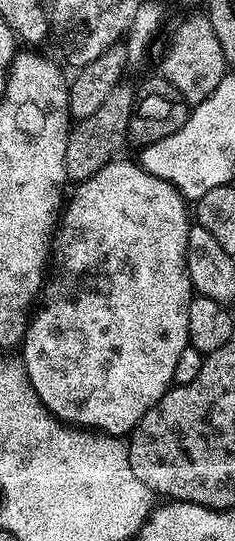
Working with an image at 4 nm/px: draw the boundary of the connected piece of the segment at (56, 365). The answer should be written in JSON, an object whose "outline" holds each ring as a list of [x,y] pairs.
{"outline":[[[113,160],[107,163],[91,178],[77,183],[75,190],[78,191],[71,198],[69,195],[56,227],[48,259],[48,273],[40,291],[40,301],[26,327],[26,336],[20,343],[20,361],[26,367],[28,380],[36,396],[40,396],[40,400],[49,408],[51,414],[67,424],[111,436],[129,435],[134,425],[144,416],[144,412],[148,412],[148,408],[156,405],[170,389],[174,381],[176,360],[180,360],[180,352],[184,352],[184,348],[190,345],[188,308],[192,297],[190,277],[186,271],[186,245],[192,225],[188,217],[187,199],[182,197],[182,193],[171,182],[160,180],[160,176],[152,176],[137,161],[120,161]]]}

